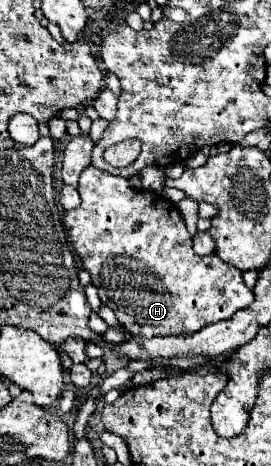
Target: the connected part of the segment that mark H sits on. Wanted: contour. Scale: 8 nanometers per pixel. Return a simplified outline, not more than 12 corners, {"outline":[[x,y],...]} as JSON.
{"outline":[[94,166],[64,228],[132,336],[194,334],[254,294],[194,254],[164,194]]}

